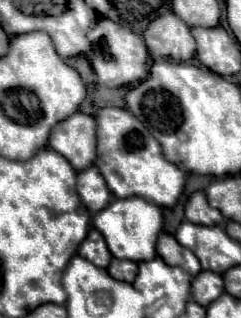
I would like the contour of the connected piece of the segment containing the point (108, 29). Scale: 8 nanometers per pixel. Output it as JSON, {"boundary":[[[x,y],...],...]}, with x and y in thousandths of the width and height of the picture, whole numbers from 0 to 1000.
{"boundary":[[[419,53],[402,79],[361,104],[361,123],[386,142],[386,186],[378,204],[402,230],[402,255],[444,274],[510,274],[510,267],[560,267],[610,242],[610,148],[593,135],[593,116],[560,97],[477,79],[477,66],[444,66]]]}

